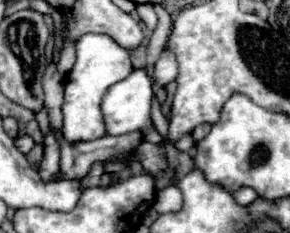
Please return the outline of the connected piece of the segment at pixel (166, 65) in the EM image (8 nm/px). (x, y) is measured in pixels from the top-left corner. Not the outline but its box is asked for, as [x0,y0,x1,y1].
[154,48,178,104]

